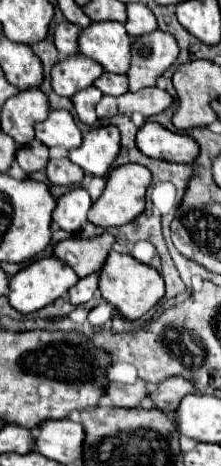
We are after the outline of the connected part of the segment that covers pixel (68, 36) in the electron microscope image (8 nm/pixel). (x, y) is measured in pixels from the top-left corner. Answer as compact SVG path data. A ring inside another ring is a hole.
M60 23L54 31L54 43L60 51L60 55L68 57L68 55L74 55L76 53L76 39L80 35L80 27L76 27L74 23Z

